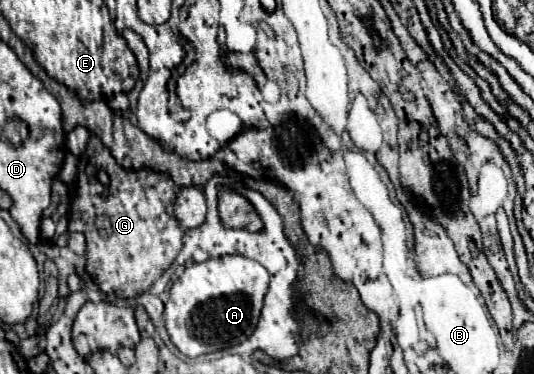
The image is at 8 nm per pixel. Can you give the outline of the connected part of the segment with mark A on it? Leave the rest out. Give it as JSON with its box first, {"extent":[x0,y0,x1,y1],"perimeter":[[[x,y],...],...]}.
{"extent":[165,255,269,357],"perimeter":[[[225,255],[215,257],[205,263],[193,263],[189,265],[183,275],[173,283],[169,291],[169,301],[165,303],[165,325],[167,333],[173,341],[173,345],[187,357],[199,357],[203,353],[219,351],[233,347],[245,339],[251,337],[251,333],[257,327],[261,309],[263,309],[263,297],[269,289],[269,273],[267,269],[247,257],[241,255]]]}

